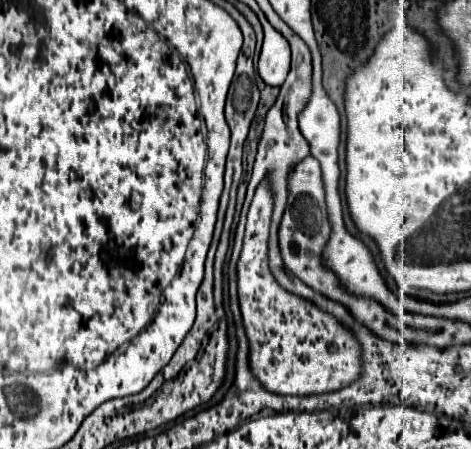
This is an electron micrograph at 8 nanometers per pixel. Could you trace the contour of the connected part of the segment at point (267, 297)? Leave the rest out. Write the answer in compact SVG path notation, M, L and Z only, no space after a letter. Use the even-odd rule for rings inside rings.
M264 179L258 189L256 189L256 195L254 195L254 201L250 205L250 211L248 211L248 223L246 223L246 235L244 235L244 249L242 249L242 255L240 255L240 263L238 263L238 295L240 295L240 309L242 309L242 317L244 317L244 325L246 325L246 333L248 333L248 339L250 339L250 367L252 367L252 373L254 377L260 379L260 383L272 391L272 393L278 393L278 395L322 395L322 393L332 393L332 391L340 391L348 385L352 385L360 375L362 375L362 365L364 365L364 349L360 345L360 341L354 337L354 333L342 323L338 321L332 313L328 311L322 311L318 305L314 305L312 301L300 297L300 295L294 295L290 291L286 291L284 287L280 287L268 267L268 237L270 237L270 219L272 219L272 209L274 209L274 197L272 197L272 189L270 189L270 179Z

